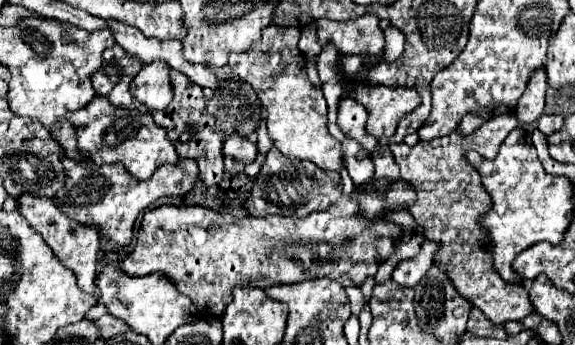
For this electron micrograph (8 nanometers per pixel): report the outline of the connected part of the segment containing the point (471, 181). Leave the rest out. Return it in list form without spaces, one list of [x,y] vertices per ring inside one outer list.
[[[505,113],[505,115],[489,119],[485,125],[481,125],[481,129],[477,133],[471,133],[471,137],[459,137],[457,133],[449,133],[445,137],[437,137],[437,139],[431,139],[431,141],[419,141],[413,147],[409,147],[405,143],[389,143],[389,151],[393,153],[395,163],[401,169],[401,179],[405,183],[409,183],[415,189],[415,195],[417,195],[417,199],[409,205],[409,213],[423,227],[425,239],[439,241],[439,251],[437,251],[435,265],[449,277],[449,281],[453,283],[453,287],[457,289],[457,293],[461,297],[471,301],[473,307],[481,309],[485,313],[485,317],[491,323],[497,323],[497,325],[503,325],[509,319],[527,317],[533,311],[533,305],[529,301],[527,289],[523,285],[503,283],[499,273],[493,269],[493,261],[491,261],[489,253],[481,251],[481,243],[485,241],[485,237],[481,237],[481,225],[477,225],[477,217],[481,217],[481,213],[485,213],[485,209],[489,209],[489,195],[485,193],[485,189],[481,189],[479,173],[465,161],[465,153],[476,151],[482,157],[494,159],[499,151],[501,141],[517,125],[519,125],[517,117],[513,113]]]

